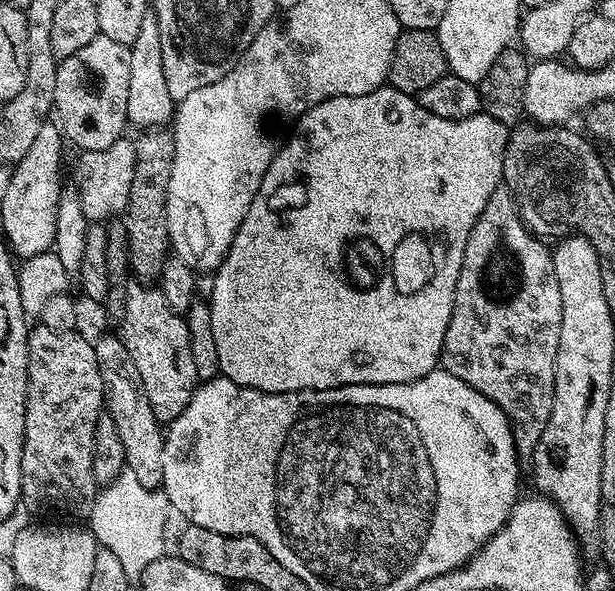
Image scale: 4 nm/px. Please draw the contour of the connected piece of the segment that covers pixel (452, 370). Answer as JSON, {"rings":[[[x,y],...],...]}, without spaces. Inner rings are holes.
{"rings":[[[500,188],[492,192],[464,248],[452,316],[448,320],[448,332],[444,332],[440,366],[452,376],[464,380],[464,384],[476,388],[476,392],[488,396],[488,400],[503,410],[514,430],[514,440],[522,456],[533,455],[552,412],[561,315],[562,297],[560,284],[556,284],[551,247],[522,223],[509,190]]]}

